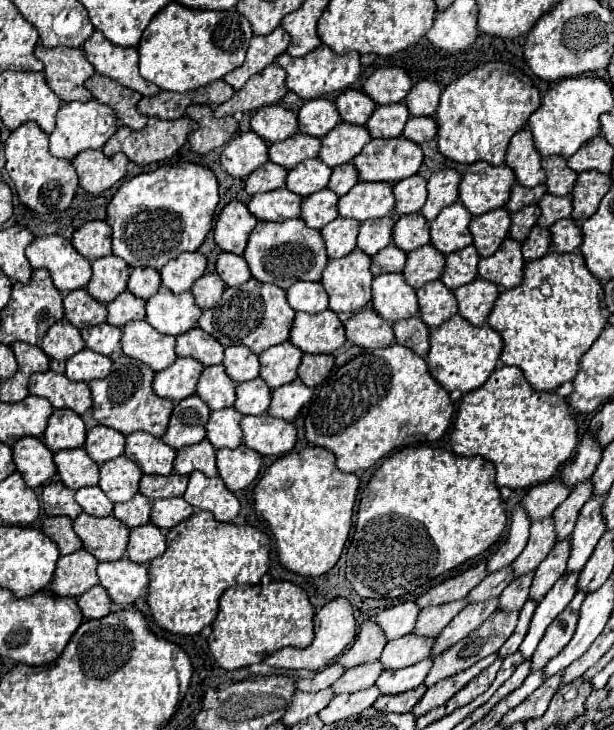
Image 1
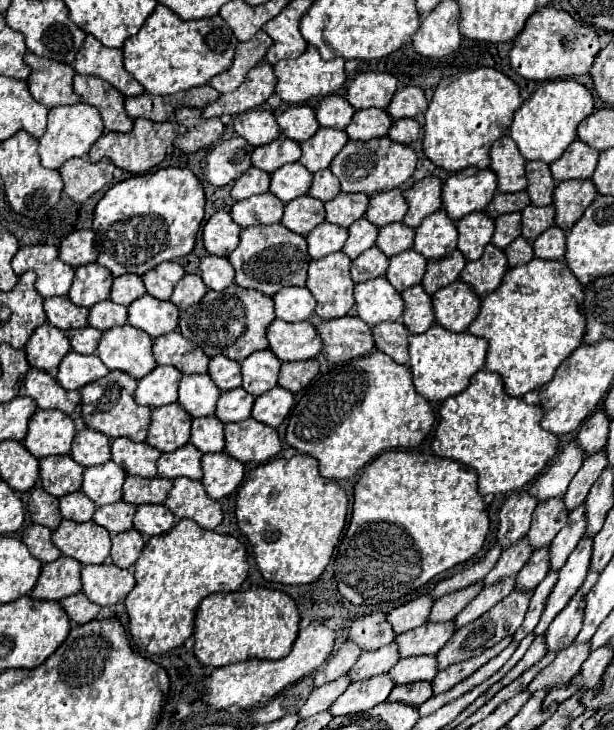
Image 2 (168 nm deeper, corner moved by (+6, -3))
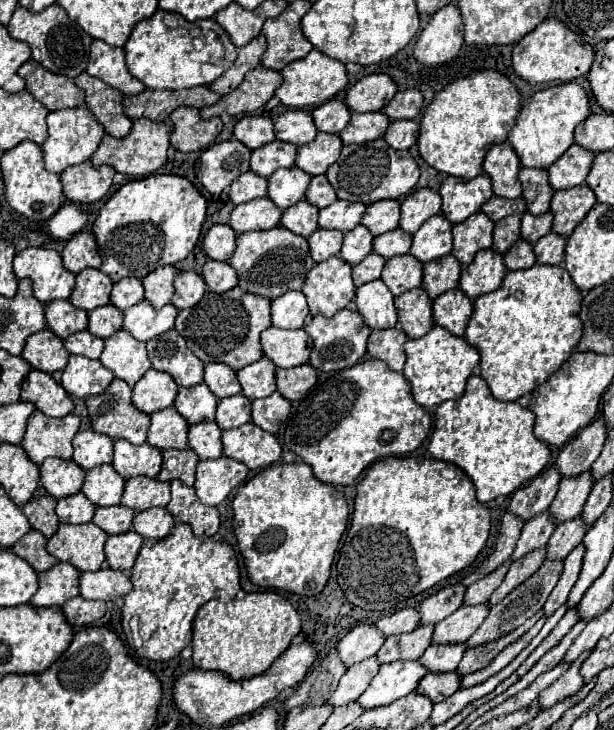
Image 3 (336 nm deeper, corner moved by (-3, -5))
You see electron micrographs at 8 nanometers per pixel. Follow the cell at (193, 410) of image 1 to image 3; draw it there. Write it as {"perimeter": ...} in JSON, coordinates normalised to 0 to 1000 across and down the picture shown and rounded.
{"perimeter":[[[285,556],[265,559],[246,567],[239,605],[259,616],[272,616],[272,614],[298,616],[305,614],[305,589],[308,589],[308,581],[285,562]]]}

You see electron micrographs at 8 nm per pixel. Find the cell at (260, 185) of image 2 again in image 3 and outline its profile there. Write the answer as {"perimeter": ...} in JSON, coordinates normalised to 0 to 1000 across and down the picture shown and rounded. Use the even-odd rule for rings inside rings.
{"perimeter":[[[399,236],[396,241],[389,241],[376,258],[373,258],[373,271],[376,277],[386,282],[386,279],[396,279],[396,277],[406,277],[412,274],[415,268],[435,268],[435,244],[415,238],[415,236]],[[419,263],[428,263],[428,266],[419,266]]]}

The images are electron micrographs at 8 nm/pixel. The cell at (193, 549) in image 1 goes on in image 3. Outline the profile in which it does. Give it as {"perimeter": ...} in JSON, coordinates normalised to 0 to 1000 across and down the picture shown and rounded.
{"perimeter":[[[285,718],[265,740],[239,740],[213,784],[217,808],[197,833],[200,860],[217,888],[213,856],[226,860],[233,882],[218,892],[243,904],[279,904],[314,877],[314,847],[321,836],[357,816],[383,816],[393,808],[393,784],[383,753],[366,742],[318,734],[311,721]]]}

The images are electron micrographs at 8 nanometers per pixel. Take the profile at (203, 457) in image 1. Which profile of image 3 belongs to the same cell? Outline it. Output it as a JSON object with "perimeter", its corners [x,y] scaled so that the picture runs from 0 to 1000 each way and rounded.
{"perimeter":[[[311,614],[298,616],[269,616],[265,619],[265,641],[259,647],[259,658],[285,658],[292,655],[298,663],[318,663],[318,641],[324,636],[324,625]]]}

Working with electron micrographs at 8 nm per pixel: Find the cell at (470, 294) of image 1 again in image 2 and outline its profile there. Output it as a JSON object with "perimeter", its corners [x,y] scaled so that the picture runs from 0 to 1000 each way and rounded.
{"perimeter":[[[739,386],[704,403],[710,441],[733,455],[756,455],[782,425],[782,408],[762,389]]]}

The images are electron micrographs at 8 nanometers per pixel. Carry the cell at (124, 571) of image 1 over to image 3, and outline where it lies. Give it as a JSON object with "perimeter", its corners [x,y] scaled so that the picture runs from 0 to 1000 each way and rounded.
{"perimeter":[[[164,778],[158,784],[135,784],[129,795],[132,816],[142,822],[187,822],[200,819],[217,808],[213,792],[197,781]]]}

